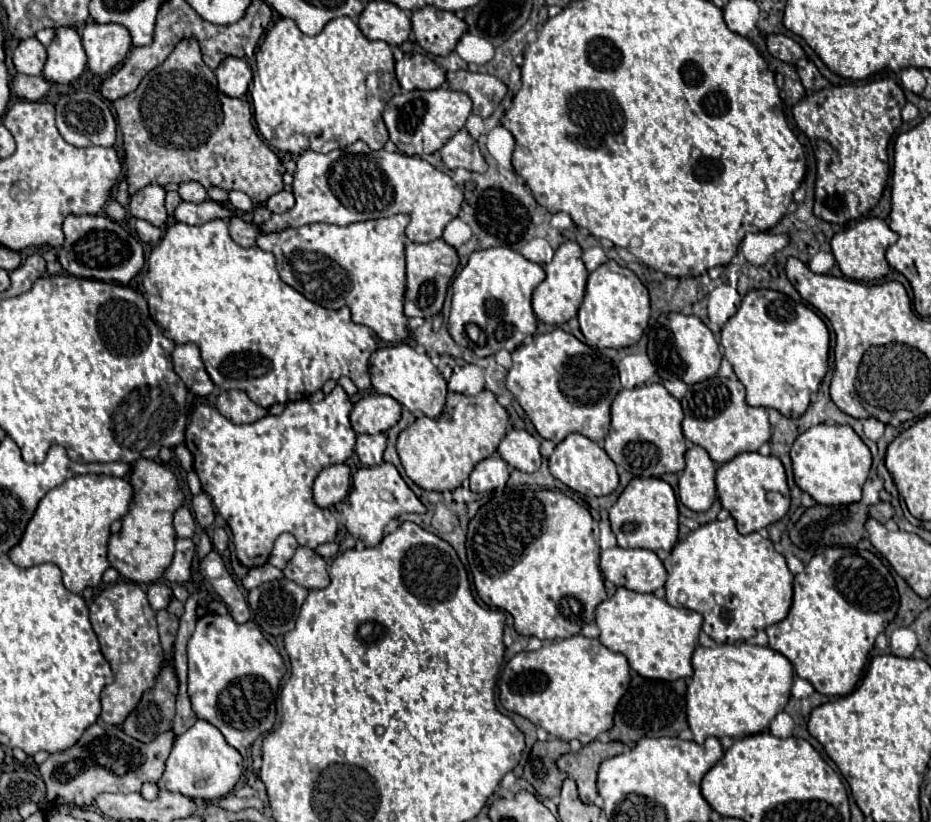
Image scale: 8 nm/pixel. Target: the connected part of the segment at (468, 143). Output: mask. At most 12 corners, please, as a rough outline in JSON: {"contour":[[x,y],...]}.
{"contour":[[457,131],[443,147],[447,169],[485,173],[477,141]]}

